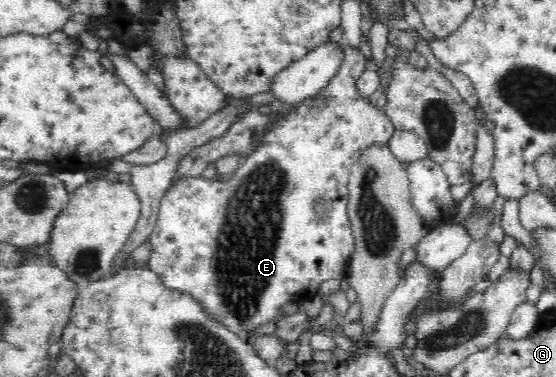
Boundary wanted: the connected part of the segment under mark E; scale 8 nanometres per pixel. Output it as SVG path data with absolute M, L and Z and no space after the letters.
M348 45L344 46L345 59L337 74L315 97L307 98L295 106L285 108L291 110L289 114L284 114L277 127L271 128L269 132L263 134L259 140L259 148L243 158L239 168L231 174L231 179L227 182L213 178L205 180L202 176L195 178L183 178L174 180L169 190L163 195L159 205L157 220L154 222L153 230L147 240L150 247L149 260L146 263L148 269L156 274L158 282L172 290L187 294L194 299L196 304L208 314L218 324L223 325L227 330L238 334L239 332L251 332L257 326L272 321L279 315L279 308L286 302L303 302L311 296L317 294L322 282L330 279L345 278L349 275L349 262L354 252L354 236L352 226L347 212L348 204L348 184L353 163L360 157L361 151L365 150L370 144L387 144L391 133L395 130L393 123L385 112L378 110L368 98L361 98L355 90L355 80L361 76L361 72L366 69L366 59L360 50Z

